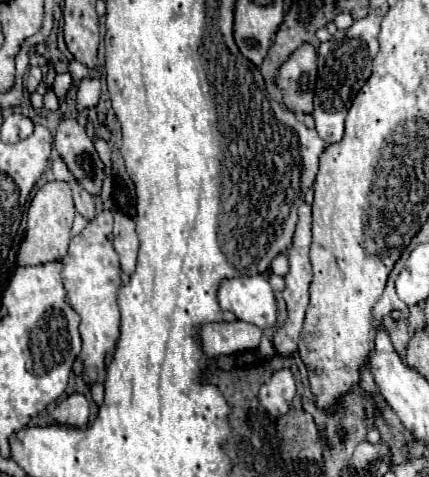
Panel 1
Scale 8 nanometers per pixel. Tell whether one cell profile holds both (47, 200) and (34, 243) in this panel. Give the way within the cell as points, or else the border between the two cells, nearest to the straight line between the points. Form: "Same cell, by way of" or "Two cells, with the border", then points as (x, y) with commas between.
Same cell, by way of (46, 221)

